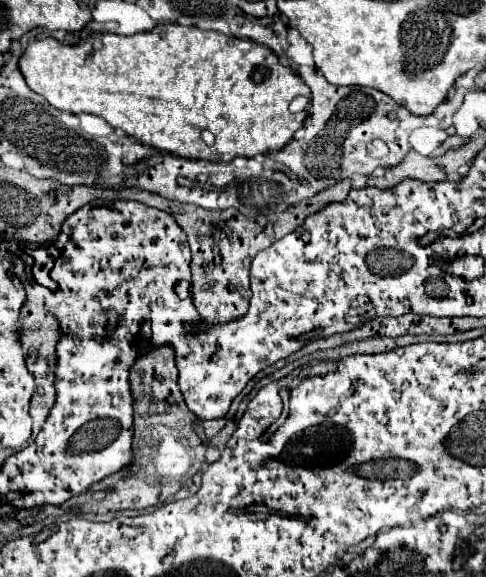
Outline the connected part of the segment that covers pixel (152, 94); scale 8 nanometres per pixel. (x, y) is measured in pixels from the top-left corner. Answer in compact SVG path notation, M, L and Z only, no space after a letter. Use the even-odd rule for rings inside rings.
M158 25L148 33L130 37L98 33L78 45L62 45L48 33L42 33L28 43L26 53L20 57L20 71L28 87L60 111L98 115L110 127L122 129L140 143L184 159L224 163L234 157L278 151L290 143L294 133L304 125L306 113L290 113L288 105L296 95L310 93L300 75L282 65L274 51L264 45L182 25ZM206 135L212 139L206 141Z

